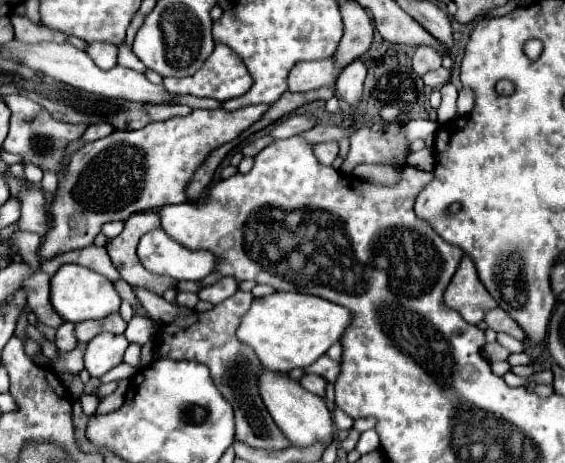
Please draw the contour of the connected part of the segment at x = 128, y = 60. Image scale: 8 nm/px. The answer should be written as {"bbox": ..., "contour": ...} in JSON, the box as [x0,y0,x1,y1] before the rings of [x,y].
{"bbox":[118,44,146,72],"contour":[[[120,44],[118,50],[120,50],[120,54],[118,54],[118,64],[126,66],[126,68],[134,68],[134,70],[138,70],[138,72],[144,72],[144,70],[146,70],[146,66],[140,62],[140,58],[136,58],[134,52],[132,52],[126,44]]]}

